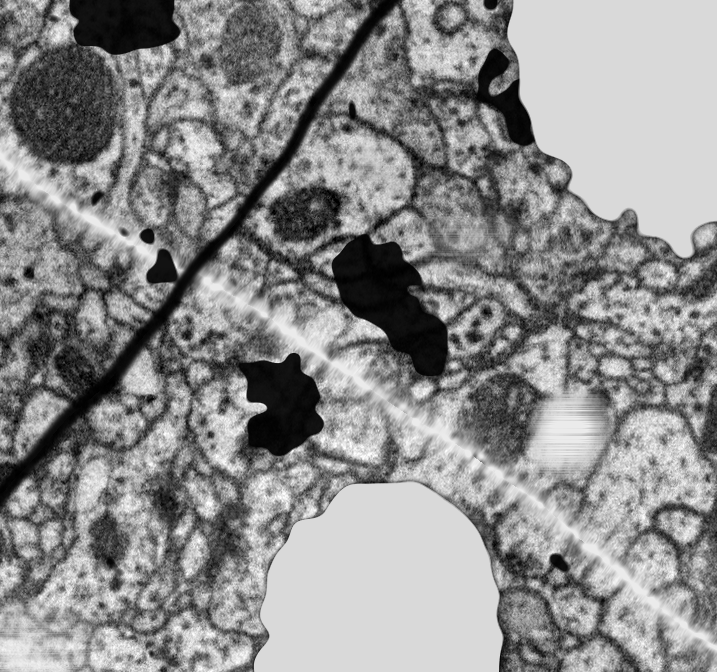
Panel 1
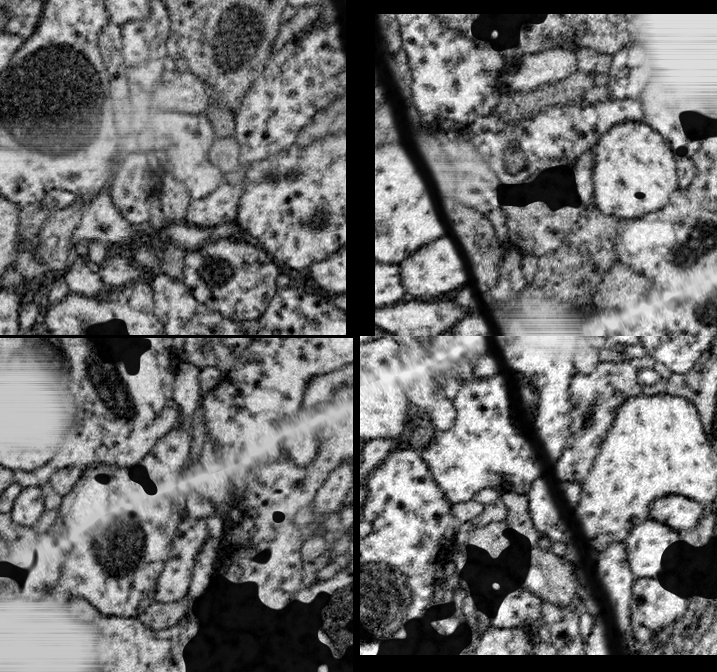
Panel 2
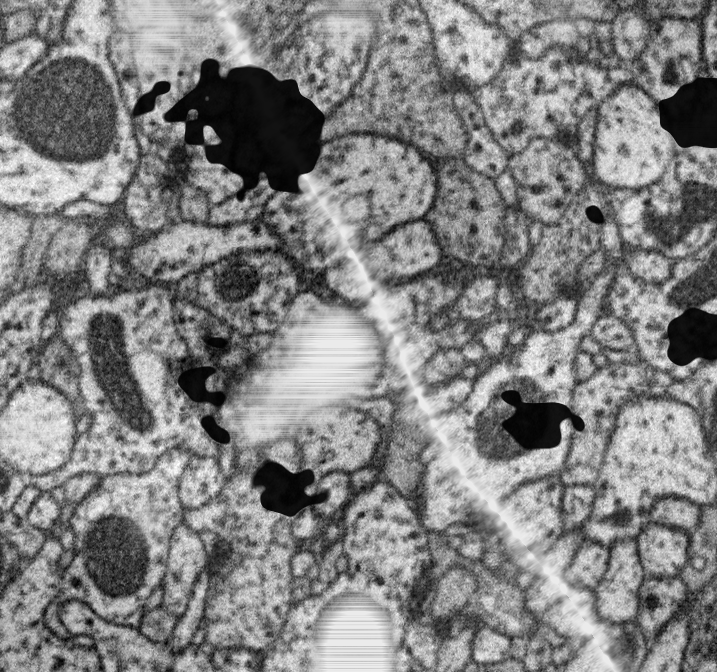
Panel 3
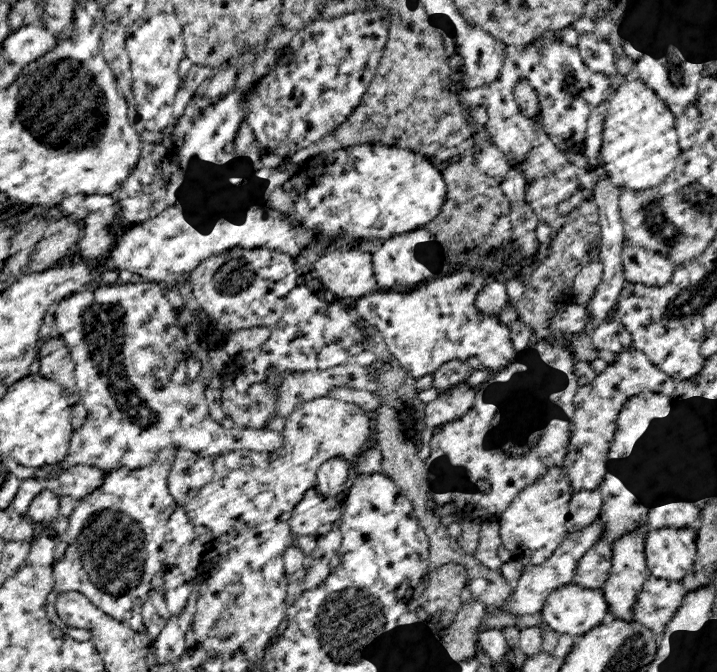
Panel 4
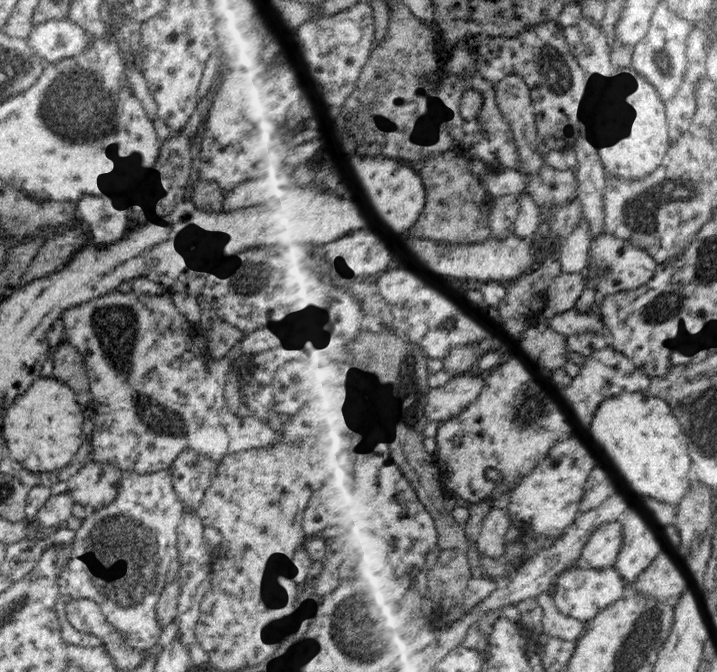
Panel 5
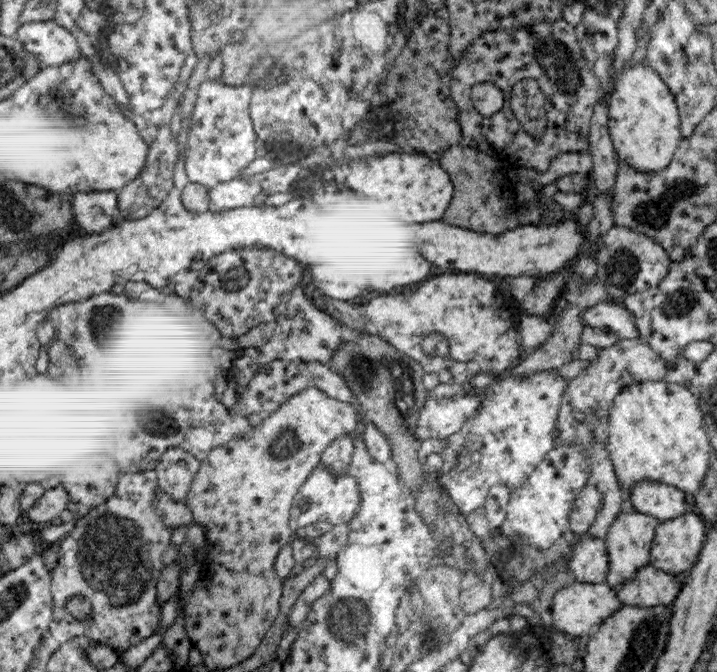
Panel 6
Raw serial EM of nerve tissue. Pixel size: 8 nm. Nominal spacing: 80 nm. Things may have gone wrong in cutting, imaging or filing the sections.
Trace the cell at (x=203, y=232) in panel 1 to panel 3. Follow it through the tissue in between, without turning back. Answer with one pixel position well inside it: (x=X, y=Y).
(x=247, y=207)

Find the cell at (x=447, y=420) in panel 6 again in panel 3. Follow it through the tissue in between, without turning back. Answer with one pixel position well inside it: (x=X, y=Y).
(x=445, y=397)

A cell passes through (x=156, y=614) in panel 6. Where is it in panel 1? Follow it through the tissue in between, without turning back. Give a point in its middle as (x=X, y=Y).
(x=122, y=503)

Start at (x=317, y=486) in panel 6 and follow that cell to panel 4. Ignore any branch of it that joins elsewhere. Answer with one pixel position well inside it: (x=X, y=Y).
(x=312, y=511)

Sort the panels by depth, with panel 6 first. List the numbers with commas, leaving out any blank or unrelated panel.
6, 5, 4, 3, 2, 1

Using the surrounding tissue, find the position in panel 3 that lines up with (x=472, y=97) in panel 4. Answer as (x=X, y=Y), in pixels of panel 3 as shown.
(x=468, y=90)

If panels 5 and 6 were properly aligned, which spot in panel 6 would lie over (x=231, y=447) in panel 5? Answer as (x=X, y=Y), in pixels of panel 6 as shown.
(x=218, y=446)

